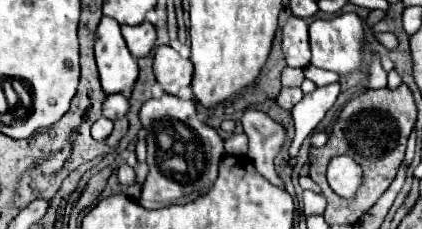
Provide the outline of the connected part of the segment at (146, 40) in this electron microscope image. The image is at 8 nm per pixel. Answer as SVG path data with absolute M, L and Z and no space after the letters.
M143 21L139 27L121 27L127 47L135 59L147 57L155 45L155 27L149 21Z

